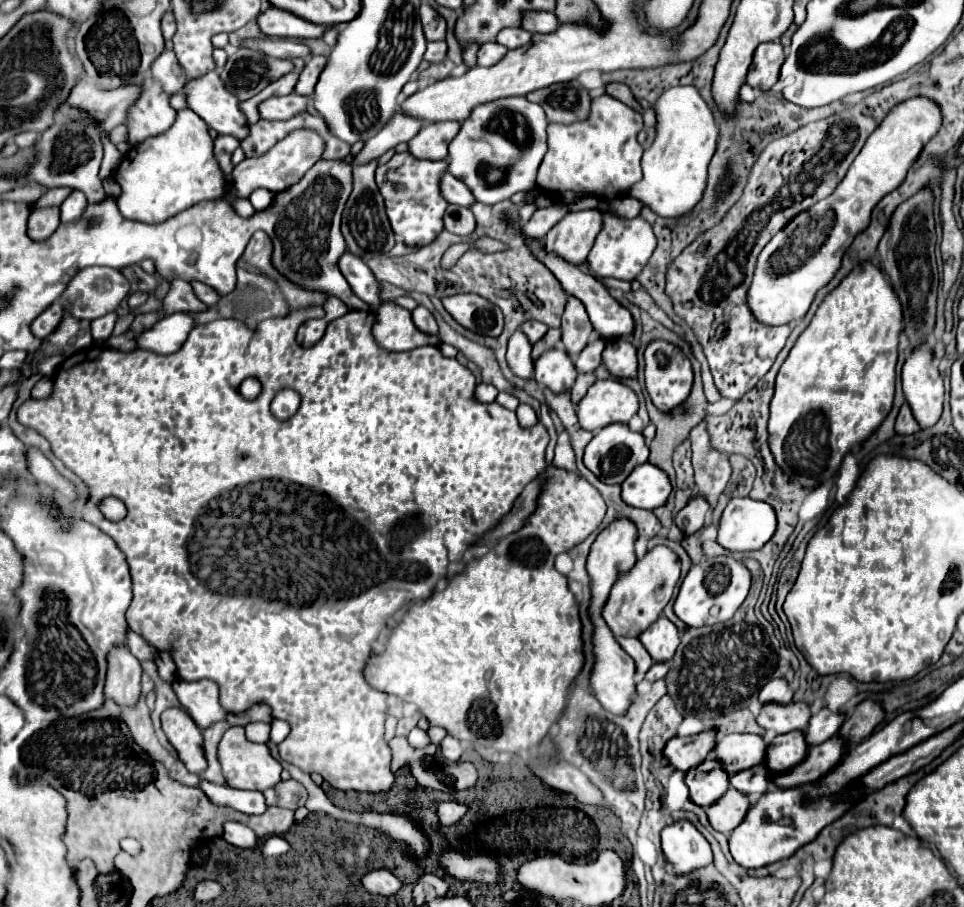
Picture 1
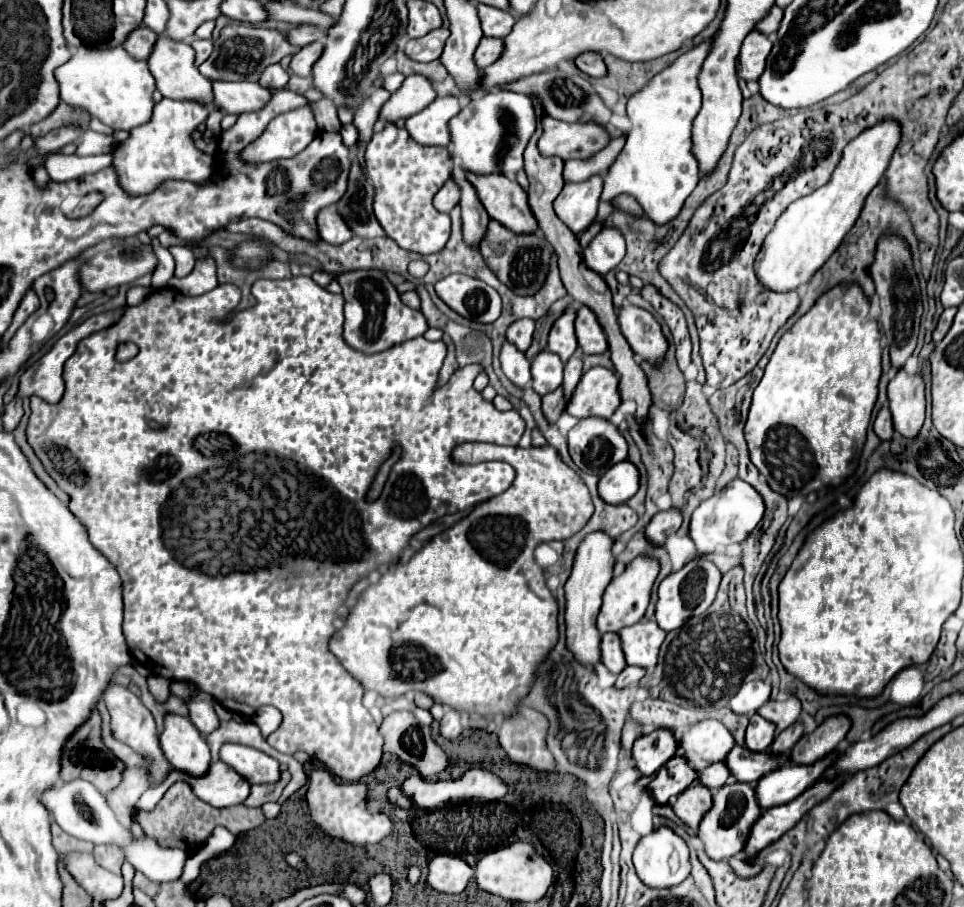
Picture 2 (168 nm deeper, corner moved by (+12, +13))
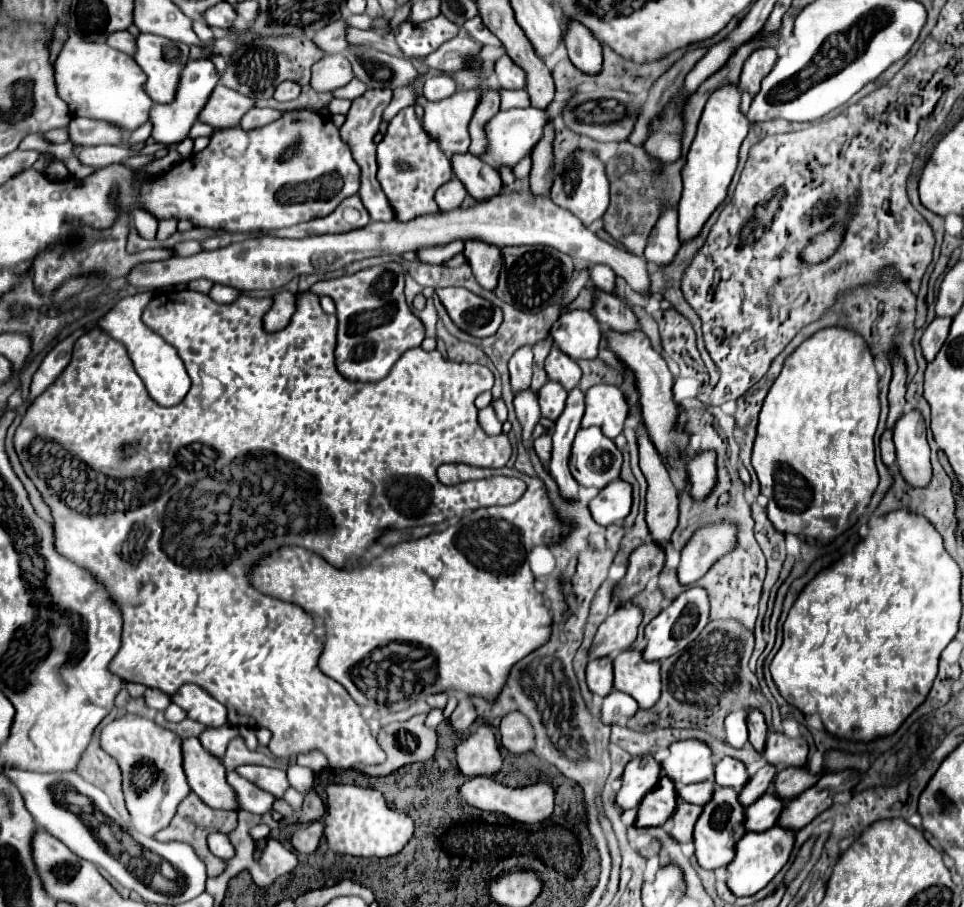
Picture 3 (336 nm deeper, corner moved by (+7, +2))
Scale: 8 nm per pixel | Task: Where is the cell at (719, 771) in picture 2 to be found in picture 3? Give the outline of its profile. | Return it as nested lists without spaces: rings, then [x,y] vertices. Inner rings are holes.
[[[703,781],[703,783],[693,783],[685,785],[677,791],[677,797],[685,803],[695,803],[695,805],[705,805],[713,795],[713,785]]]

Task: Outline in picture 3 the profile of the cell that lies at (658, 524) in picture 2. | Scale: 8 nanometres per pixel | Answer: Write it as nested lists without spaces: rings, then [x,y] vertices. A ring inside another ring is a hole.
[[[645,543],[637,547],[629,561],[625,577],[613,587],[613,597],[617,597],[617,607],[631,605],[633,597],[645,589],[645,585],[657,577],[665,563],[665,551],[659,545]]]

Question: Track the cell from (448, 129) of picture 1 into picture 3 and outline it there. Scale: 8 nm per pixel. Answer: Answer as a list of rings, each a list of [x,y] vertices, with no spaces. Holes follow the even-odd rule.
[[[471,89],[471,91],[457,91],[455,95],[437,103],[429,101],[421,103],[425,107],[423,127],[431,137],[439,141],[447,157],[455,153],[467,153],[471,141],[467,127],[475,113],[475,107],[479,105],[479,99],[481,91]]]

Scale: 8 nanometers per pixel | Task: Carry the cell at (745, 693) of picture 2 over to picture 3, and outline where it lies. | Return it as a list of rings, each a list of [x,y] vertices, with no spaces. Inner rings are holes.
[[[735,711],[729,713],[729,717],[725,719],[725,731],[727,731],[727,743],[735,749],[741,749],[747,743],[747,729],[745,729],[745,717],[747,711]]]

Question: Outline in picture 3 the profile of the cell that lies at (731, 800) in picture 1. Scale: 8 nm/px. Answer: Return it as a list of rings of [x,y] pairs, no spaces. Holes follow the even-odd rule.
[[[679,801],[677,809],[673,813],[673,827],[669,831],[669,835],[677,841],[677,843],[687,843],[693,841],[693,825],[697,821],[697,817],[701,815],[701,805],[689,805]]]

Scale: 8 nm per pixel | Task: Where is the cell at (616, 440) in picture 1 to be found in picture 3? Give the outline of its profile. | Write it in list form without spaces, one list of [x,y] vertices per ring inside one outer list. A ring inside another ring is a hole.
[[[589,427],[577,431],[571,445],[569,469],[581,487],[603,489],[611,481],[619,479],[621,463],[621,451],[601,433],[601,429]]]

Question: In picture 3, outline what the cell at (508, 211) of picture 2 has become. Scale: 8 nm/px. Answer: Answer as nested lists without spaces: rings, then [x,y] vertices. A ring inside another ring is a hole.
[[[465,153],[465,155],[451,157],[451,165],[453,165],[455,177],[461,179],[465,189],[477,201],[497,195],[501,191],[499,173],[491,165],[487,165],[483,159],[475,157],[471,153]]]

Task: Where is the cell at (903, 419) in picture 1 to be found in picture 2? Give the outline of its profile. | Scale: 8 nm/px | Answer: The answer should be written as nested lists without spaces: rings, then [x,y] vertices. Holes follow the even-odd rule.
[[[882,406],[878,416],[876,416],[876,422],[874,422],[874,432],[878,434],[880,440],[890,440],[892,434],[894,434],[894,426],[892,426],[892,414],[888,410],[888,406]]]

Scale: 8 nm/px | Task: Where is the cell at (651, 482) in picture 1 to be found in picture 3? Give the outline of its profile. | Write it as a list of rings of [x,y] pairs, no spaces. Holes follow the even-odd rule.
[[[621,479],[611,481],[589,501],[589,511],[599,525],[623,521],[631,511],[631,485]]]

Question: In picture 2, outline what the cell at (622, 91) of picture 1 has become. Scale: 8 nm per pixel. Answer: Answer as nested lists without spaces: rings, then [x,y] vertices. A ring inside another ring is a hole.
[[[586,52],[586,54],[580,54],[574,62],[576,62],[576,66],[578,66],[584,74],[588,74],[588,76],[592,76],[592,78],[602,78],[604,74],[608,74],[606,64],[604,64],[604,60],[602,60],[602,54],[590,54],[590,52]]]

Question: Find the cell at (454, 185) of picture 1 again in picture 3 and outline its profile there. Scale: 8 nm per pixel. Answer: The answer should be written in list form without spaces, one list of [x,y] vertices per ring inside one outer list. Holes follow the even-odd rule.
[[[465,241],[465,257],[473,269],[477,283],[493,291],[497,287],[499,271],[501,271],[501,253],[493,245],[485,245],[481,241]]]

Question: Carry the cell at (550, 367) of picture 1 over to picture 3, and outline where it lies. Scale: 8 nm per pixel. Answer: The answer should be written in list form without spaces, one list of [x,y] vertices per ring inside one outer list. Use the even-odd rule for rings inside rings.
[[[547,381],[545,387],[539,391],[541,415],[551,421],[557,421],[565,409],[565,399],[567,399],[567,391],[559,383]]]

